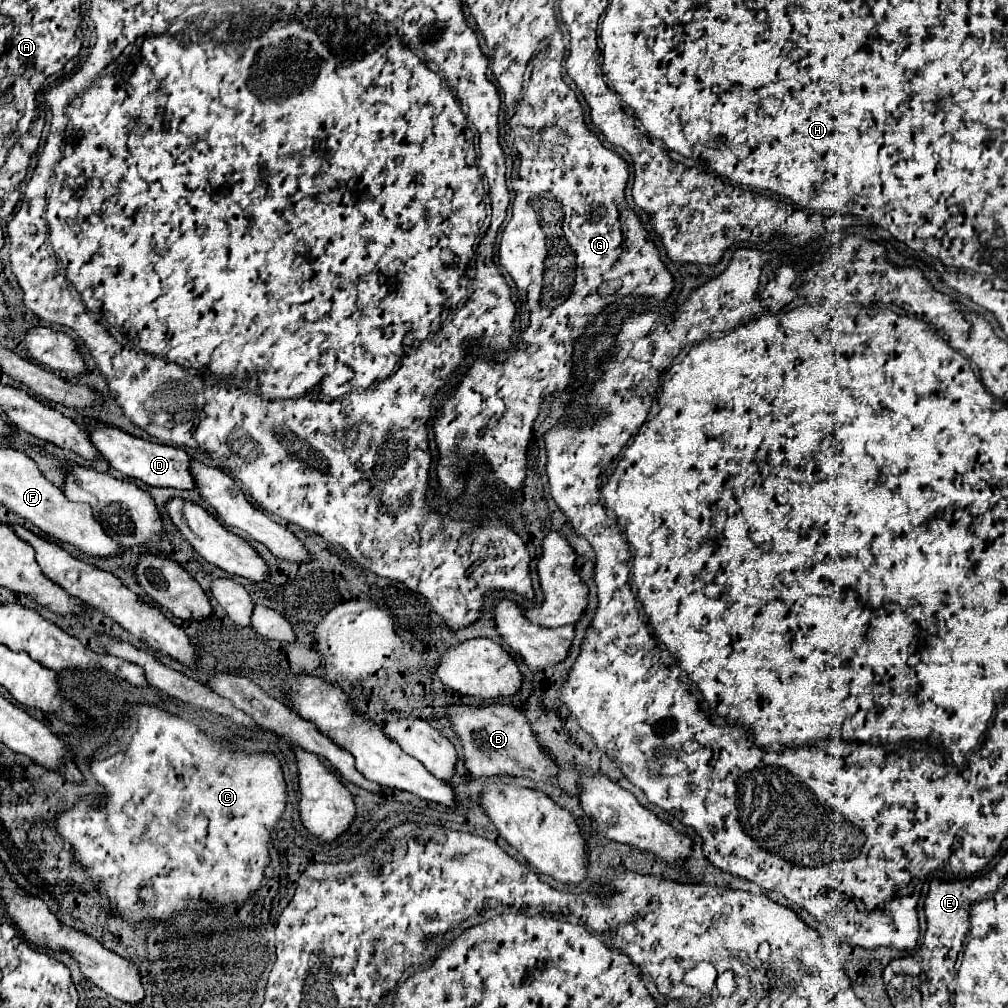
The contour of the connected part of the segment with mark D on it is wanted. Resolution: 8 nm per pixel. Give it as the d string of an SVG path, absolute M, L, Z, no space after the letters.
M93 425L91 429L91 441L97 443L99 453L109 461L109 465L117 471L121 471L125 477L133 477L143 481L149 487L173 487L173 489L195 489L195 479L193 473L189 473L189 463L191 457L171 445L161 445L161 443L151 443L139 437L133 437L117 427L105 427L105 425Z

